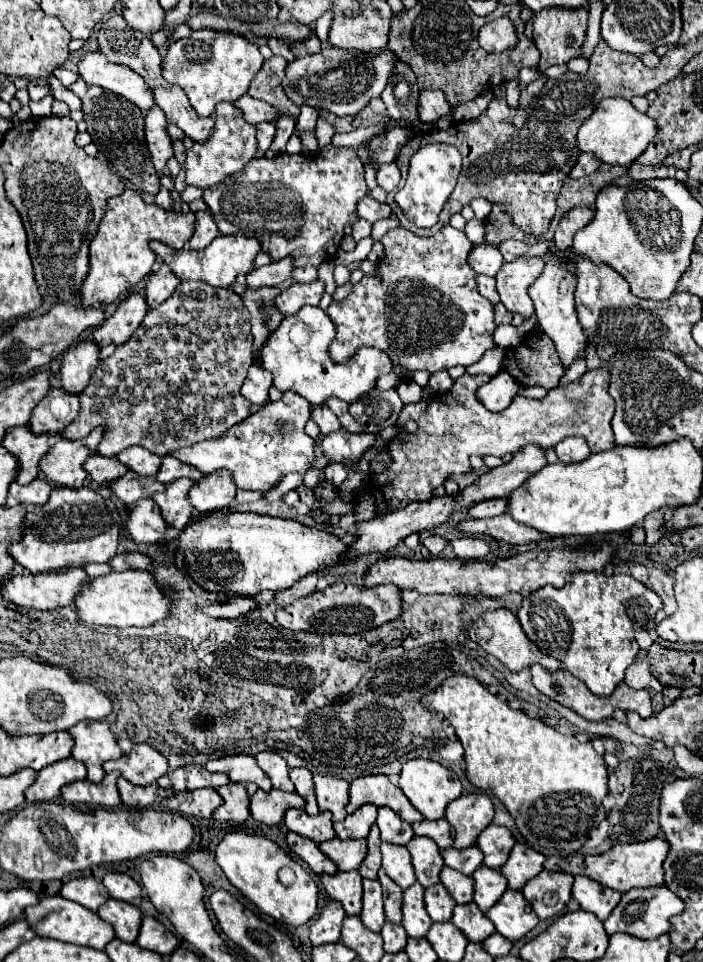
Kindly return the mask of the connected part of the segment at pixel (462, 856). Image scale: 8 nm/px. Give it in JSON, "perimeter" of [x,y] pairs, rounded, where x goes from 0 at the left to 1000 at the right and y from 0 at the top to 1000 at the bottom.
{"perimeter":[[[677,878],[666,880],[666,883],[654,883],[654,885],[640,880],[640,883],[629,885],[629,893],[632,893],[632,897],[637,901],[643,901],[643,903],[649,903],[654,907],[671,910],[686,899],[688,889],[686,889],[686,885]]]}

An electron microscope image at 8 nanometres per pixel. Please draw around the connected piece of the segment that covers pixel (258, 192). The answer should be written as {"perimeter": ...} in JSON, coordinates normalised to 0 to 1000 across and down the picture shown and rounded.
{"perimeter":[[[469,149],[469,151],[458,153],[458,159],[450,159],[450,161],[444,161],[444,163],[435,161],[435,159],[424,159],[424,161],[401,159],[401,161],[393,161],[393,163],[387,163],[387,165],[378,165],[378,163],[373,163],[373,165],[358,165],[358,167],[350,172],[347,178],[327,182],[324,186],[319,186],[316,190],[310,190],[310,192],[304,192],[304,194],[296,194],[296,196],[290,199],[290,209],[293,209],[293,213],[299,215],[302,226],[304,226],[307,234],[310,234],[310,240],[313,240],[316,244],[350,244],[350,246],[364,246],[364,248],[373,253],[373,261],[384,265],[387,273],[390,273],[390,271],[398,271],[398,269],[407,269],[407,267],[415,267],[418,278],[432,278],[432,275],[452,278],[455,273],[469,271],[469,269],[478,267],[478,261],[481,261],[484,251],[486,251],[486,246],[489,246],[492,234],[504,234],[504,232],[509,230],[506,211],[509,211],[515,205],[521,205],[521,203],[523,203],[523,192],[521,192],[521,188],[518,188],[518,172],[515,172],[512,163],[506,161],[506,157],[504,157],[501,153],[475,153],[475,151]]]}

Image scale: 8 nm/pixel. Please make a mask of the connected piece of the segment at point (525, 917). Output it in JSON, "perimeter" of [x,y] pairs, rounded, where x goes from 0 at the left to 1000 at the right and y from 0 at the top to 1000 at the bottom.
{"perimeter":[[[723,924],[711,937],[694,945],[691,953],[706,962],[706,968],[725,978],[743,976],[765,962],[765,953],[760,951],[754,939],[731,924]]]}

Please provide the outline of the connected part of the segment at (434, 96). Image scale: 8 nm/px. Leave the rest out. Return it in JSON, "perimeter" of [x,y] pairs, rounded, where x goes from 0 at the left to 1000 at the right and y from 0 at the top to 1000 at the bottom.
{"perimeter":[[[612,93],[612,95],[597,95],[595,117],[603,128],[620,128],[626,122],[643,117],[643,111],[637,109],[629,95]]]}

